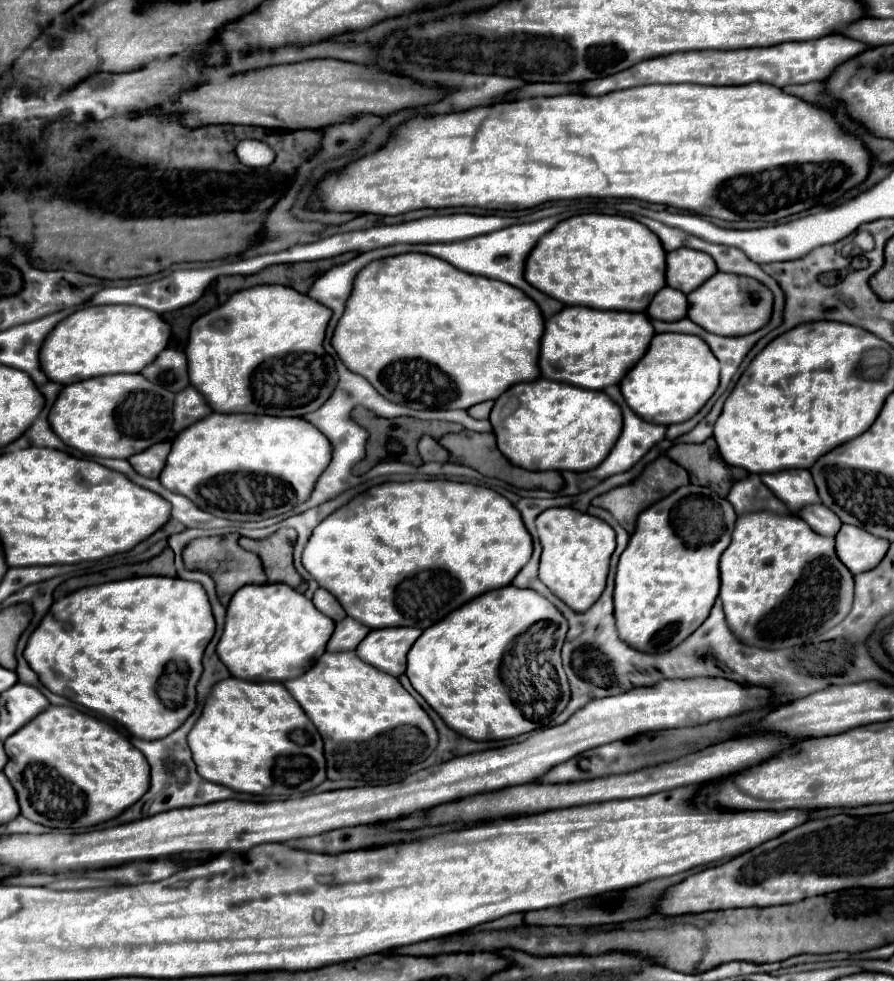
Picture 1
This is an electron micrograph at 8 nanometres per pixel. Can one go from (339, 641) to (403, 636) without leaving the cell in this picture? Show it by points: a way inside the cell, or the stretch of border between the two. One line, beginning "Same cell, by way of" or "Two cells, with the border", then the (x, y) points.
Two cells, with the border (355, 650), (356, 647), (359, 647), (359, 644), (363, 642), (364, 637), (367, 637), (369, 635), (369, 632), (371, 630)

